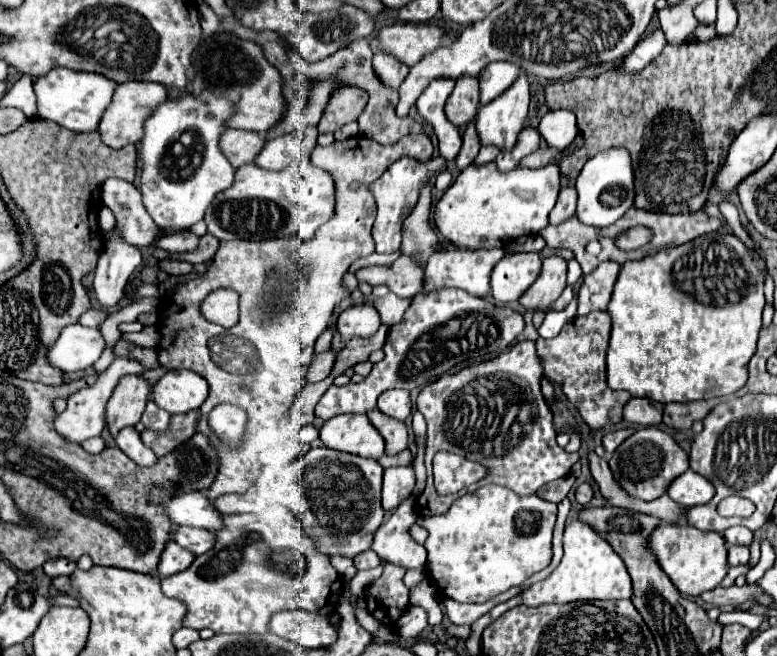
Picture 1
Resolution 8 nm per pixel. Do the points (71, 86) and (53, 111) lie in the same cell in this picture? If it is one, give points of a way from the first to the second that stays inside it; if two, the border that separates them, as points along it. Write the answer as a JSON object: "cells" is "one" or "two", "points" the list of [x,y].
{"cells":"one","points":[[58,99]]}

